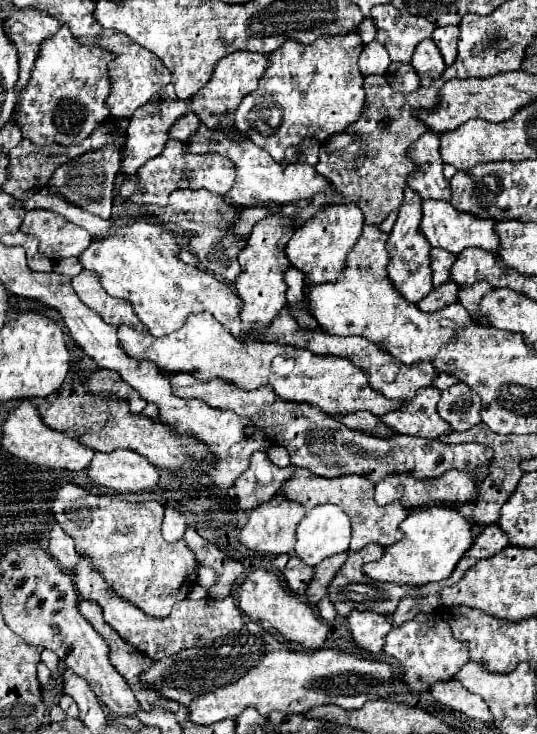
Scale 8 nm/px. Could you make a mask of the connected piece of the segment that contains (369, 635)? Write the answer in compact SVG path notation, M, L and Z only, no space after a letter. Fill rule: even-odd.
M352 612L348 618L352 638L358 648L370 652L370 654L380 654L384 648L384 636L392 630L392 624L386 622L384 616L368 616L374 612Z

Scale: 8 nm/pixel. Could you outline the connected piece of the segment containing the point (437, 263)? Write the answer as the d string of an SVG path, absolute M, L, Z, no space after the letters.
M436 248L430 252L430 256L432 256L432 270L434 270L432 280L434 280L434 286L440 286L446 280L450 280L450 268L452 268L456 256L446 250L436 250Z

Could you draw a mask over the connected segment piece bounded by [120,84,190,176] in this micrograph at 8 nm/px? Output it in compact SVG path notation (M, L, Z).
M168 84L154 100L150 100L142 110L138 110L130 118L130 126L126 130L126 144L122 148L122 168L120 172L124 176L134 176L140 166L144 166L150 158L158 156L164 150L164 144L168 140L168 128L186 112L190 112L190 100L178 100L174 94L174 86Z

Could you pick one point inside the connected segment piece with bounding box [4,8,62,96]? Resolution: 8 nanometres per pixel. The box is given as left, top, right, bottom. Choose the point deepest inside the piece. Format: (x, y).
(26, 30)

